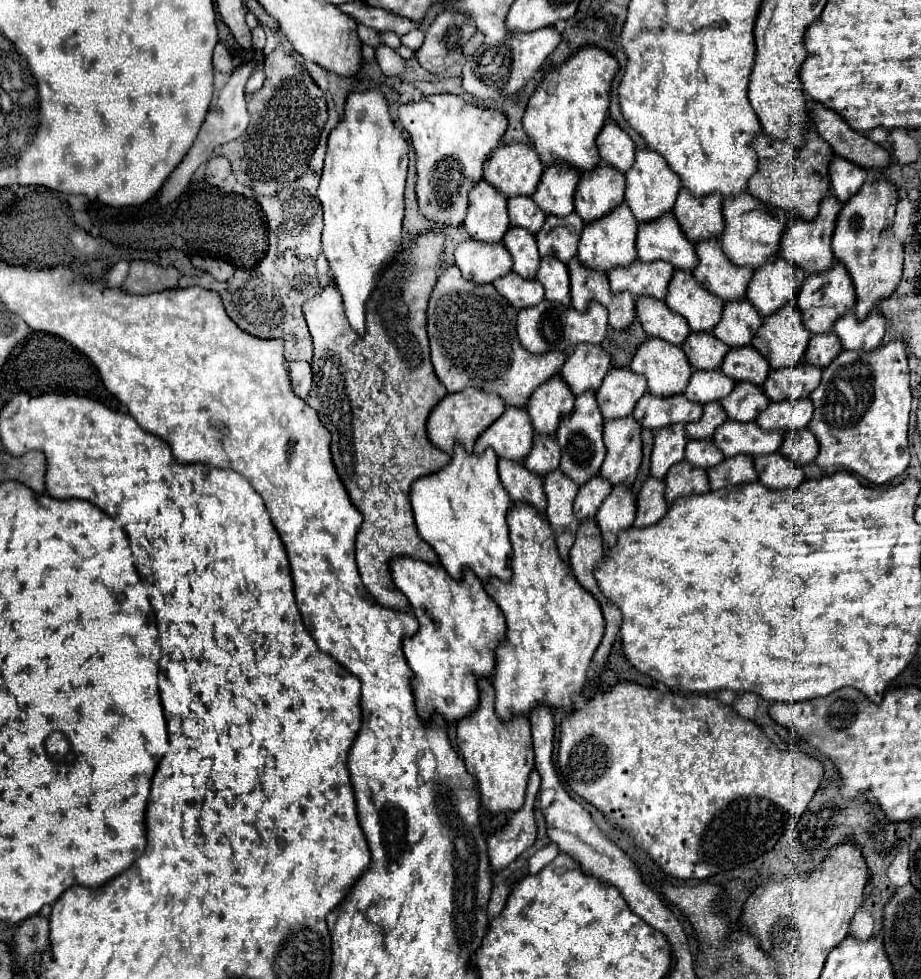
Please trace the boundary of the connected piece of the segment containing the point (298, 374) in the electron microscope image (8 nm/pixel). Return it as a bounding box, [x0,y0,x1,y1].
[289,361,313,397]

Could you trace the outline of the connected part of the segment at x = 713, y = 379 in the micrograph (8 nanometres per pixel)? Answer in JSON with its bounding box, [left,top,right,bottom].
[683,371,735,405]

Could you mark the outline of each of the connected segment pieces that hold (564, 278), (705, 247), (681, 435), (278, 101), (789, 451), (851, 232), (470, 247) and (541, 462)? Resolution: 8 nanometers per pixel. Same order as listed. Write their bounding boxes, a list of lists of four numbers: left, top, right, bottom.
[[537,259,571,307],[693,239,753,303],[651,423,687,479],[215,49,327,197],[781,431,819,467],[831,179,903,321],[455,239,511,283],[525,435,559,479]]

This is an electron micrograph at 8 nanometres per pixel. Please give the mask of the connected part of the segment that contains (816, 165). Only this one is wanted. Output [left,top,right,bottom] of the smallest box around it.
[749,129,835,221]

